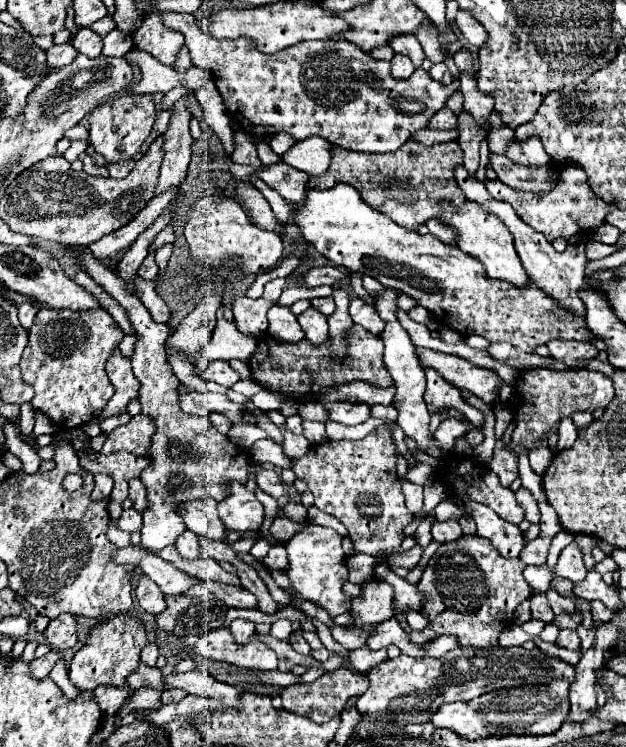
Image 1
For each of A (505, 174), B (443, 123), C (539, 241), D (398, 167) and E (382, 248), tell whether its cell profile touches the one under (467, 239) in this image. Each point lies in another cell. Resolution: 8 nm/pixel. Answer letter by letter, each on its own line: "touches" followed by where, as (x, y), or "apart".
A: apart
B: apart
C: touches (509, 233)
D: touches (442, 210)
E: touches (485, 270)

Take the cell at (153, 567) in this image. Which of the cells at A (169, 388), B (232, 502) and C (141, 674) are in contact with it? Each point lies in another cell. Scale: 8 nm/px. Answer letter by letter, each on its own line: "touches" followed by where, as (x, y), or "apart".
A: touches (147, 549)
B: apart
C: apart

